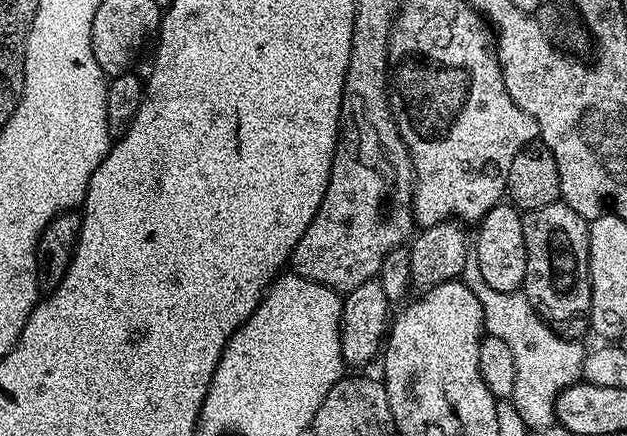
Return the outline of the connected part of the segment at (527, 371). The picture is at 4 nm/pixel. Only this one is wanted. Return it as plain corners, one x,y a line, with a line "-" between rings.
469,253
464,265
462,281
475,293
482,305
484,331
498,337
506,344
514,357
514,393
512,399
517,410
528,413
528,410
540,410
551,416
558,393
572,383
581,382
586,347
583,342
574,339
563,339
555,335
545,323
536,316
530,301
520,291
498,293
482,281
475,254

